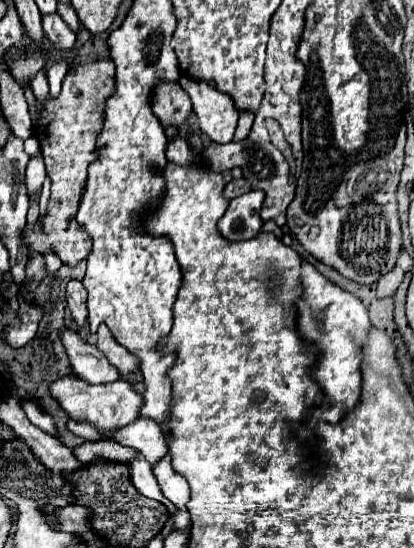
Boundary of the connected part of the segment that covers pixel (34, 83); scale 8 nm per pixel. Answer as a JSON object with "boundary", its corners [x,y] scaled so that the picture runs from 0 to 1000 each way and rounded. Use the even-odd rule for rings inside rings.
{"boundary":[[[94,130],[80,144],[75,144],[75,166],[85,170],[85,177],[104,188],[109,181],[114,181],[114,173],[118,173],[118,155],[114,155],[114,141],[109,141],[109,133],[104,130]]]}

